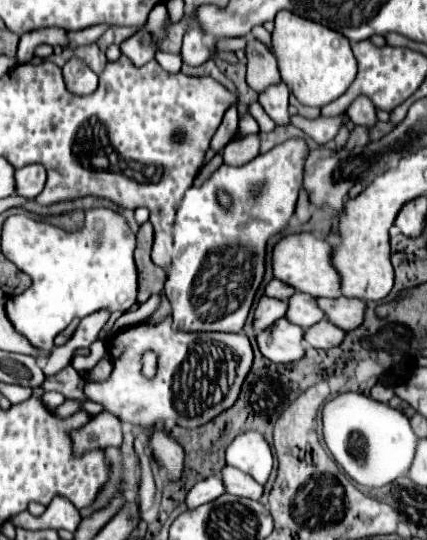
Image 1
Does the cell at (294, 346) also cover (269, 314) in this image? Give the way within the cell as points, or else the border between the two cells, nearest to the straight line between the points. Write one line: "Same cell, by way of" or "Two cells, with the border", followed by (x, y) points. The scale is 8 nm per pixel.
Two cells, with the border (258, 334), (262, 333), (262, 331), (265, 331), (268, 327), (272, 327), (274, 323), (278, 322), (278, 319), (285, 318)

